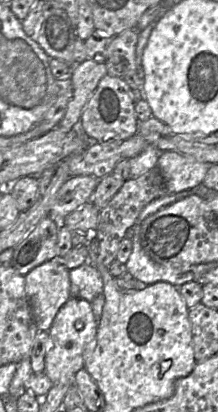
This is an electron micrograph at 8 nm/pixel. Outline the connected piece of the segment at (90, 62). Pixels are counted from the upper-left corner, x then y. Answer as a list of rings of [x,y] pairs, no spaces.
[[[87,59],[72,67],[70,78],[73,96],[67,105],[64,117],[56,127],[69,133],[79,125],[84,106],[106,74],[105,63],[95,59]]]

